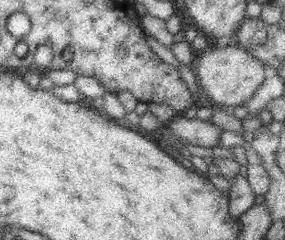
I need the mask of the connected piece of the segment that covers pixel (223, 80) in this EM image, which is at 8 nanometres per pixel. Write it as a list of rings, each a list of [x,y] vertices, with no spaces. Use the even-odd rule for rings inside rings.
[[[224,43],[197,53],[193,70],[198,86],[207,94],[207,98],[214,106],[228,110],[245,106],[251,100],[251,96],[259,90],[259,86],[263,85],[268,75],[261,61],[257,61],[243,47],[239,45],[230,47]]]

